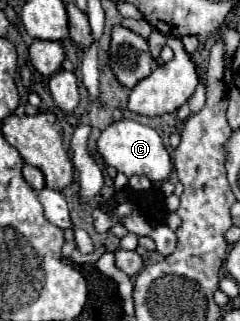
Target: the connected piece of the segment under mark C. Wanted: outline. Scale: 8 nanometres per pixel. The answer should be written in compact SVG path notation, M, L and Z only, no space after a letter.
M121 119L121 121L111 123L101 133L101 137L97 139L97 151L103 157L105 165L115 167L117 171L125 173L127 177L145 175L145 177L149 177L151 181L157 181L157 183L171 177L171 169L173 169L171 155L163 147L159 133L151 127L147 127L147 125L133 121L133 119Z

